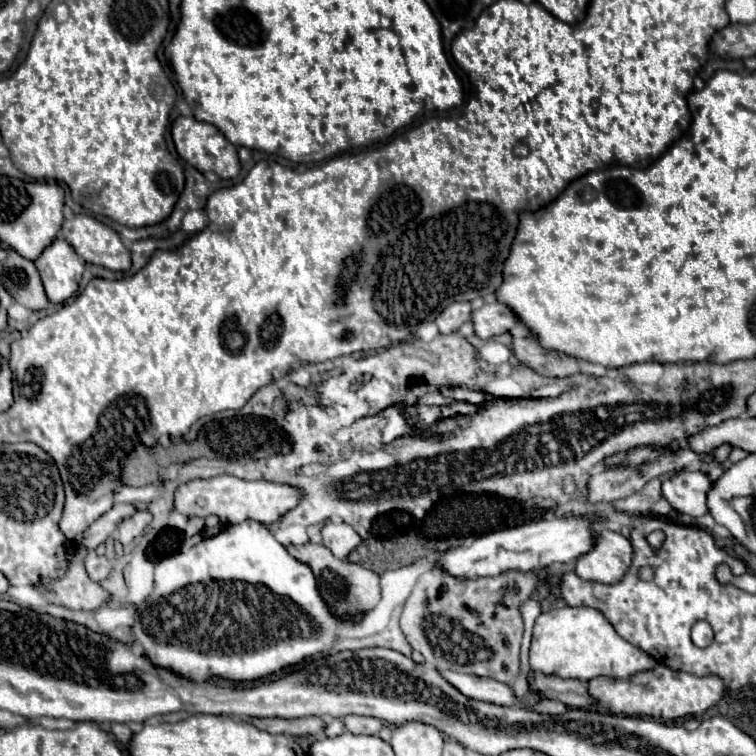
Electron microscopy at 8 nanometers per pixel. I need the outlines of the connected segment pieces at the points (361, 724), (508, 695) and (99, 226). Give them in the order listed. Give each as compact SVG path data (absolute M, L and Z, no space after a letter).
M348 715L344 717L346 731L354 735L378 735L378 731L384 727L384 723L376 717L360 717L360 715Z
M442 671L442 675L466 697L478 699L478 701L488 701L494 705L514 705L518 703L514 691L510 685L488 679L488 677L478 677L478 675L464 675L464 673L454 673L454 671Z
M76 215L74 219L66 219L60 233L74 247L74 251L88 263L100 265L100 267L110 269L110 271L128 271L132 267L130 251L122 245L122 239L118 237L118 233L114 229L110 229L108 225L96 221L94 217Z

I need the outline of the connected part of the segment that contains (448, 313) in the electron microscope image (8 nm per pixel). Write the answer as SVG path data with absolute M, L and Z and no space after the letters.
M454 303L448 305L436 319L436 325L440 333L456 333L462 323L470 321L472 313L472 303Z

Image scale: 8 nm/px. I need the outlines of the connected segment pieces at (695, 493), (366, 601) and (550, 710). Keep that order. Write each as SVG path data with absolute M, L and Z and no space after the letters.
M680 471L662 485L662 493L668 499L668 503L676 511L692 517L702 517L708 513L706 493L710 489L712 489L712 481L702 471L696 473Z
M306 543L306 545L288 545L286 549L294 559L306 563L312 569L312 573L316 577L318 591L320 591L322 599L326 601L330 613L334 613L336 617L358 625L366 617L366 613L370 613L378 605L378 601L380 601L378 573L374 573L374 571L370 571L370 569L358 565L358 563L336 559L330 553L330 549L324 547L324 545Z
M542 699L536 707L534 707L536 713L548 713L548 715L560 715L564 711L568 711L568 705L560 703L560 701L552 701L552 699Z

